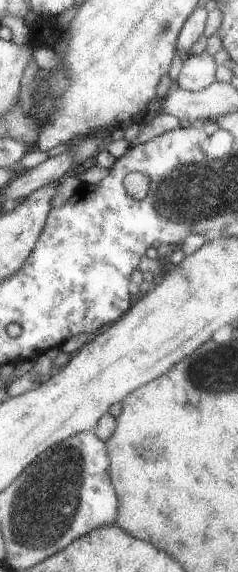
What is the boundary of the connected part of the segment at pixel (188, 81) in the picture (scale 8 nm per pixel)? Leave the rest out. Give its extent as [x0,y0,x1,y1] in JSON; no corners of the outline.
[174,53,216,91]

